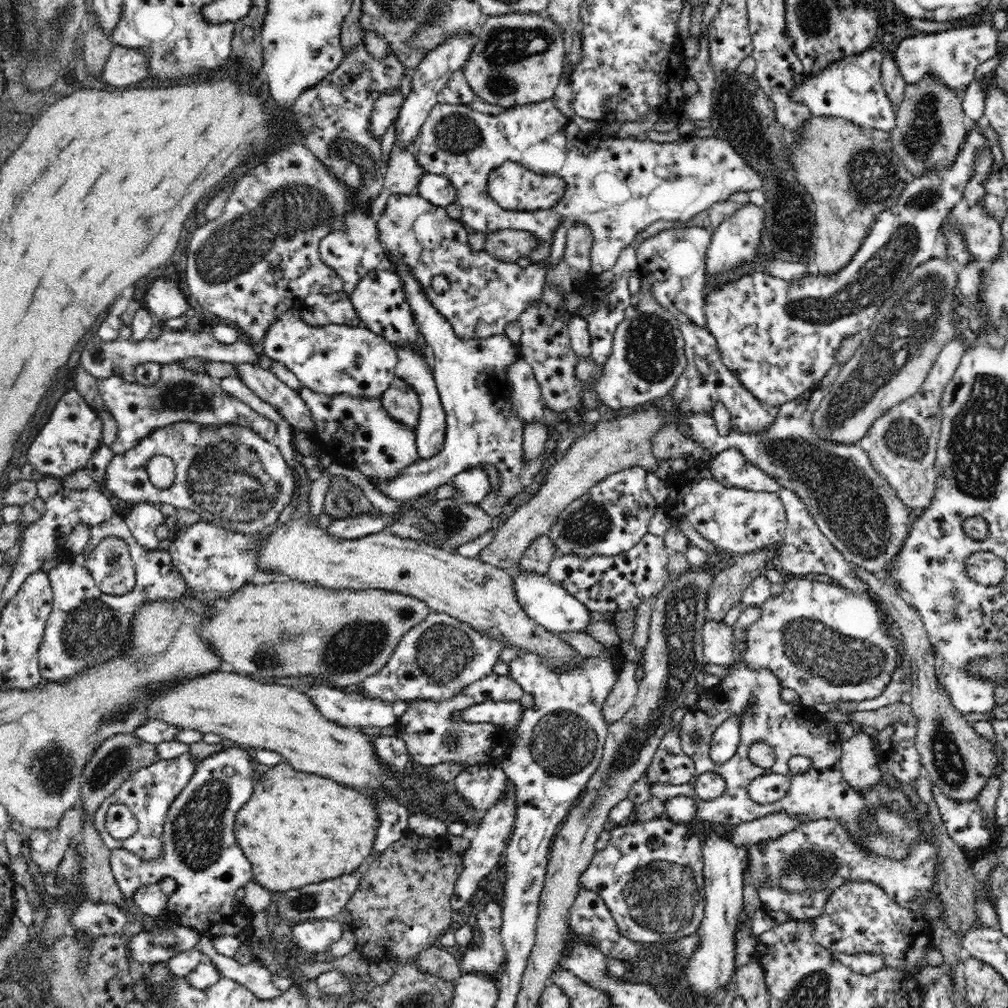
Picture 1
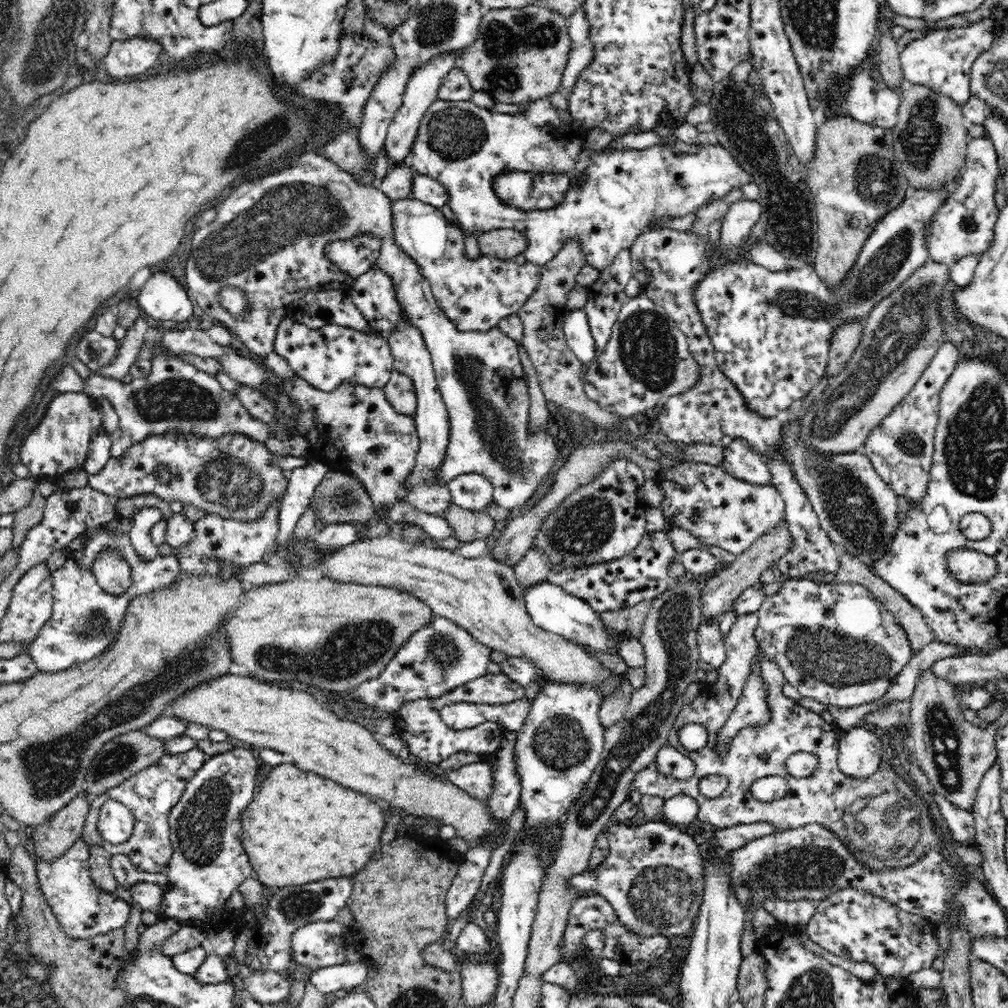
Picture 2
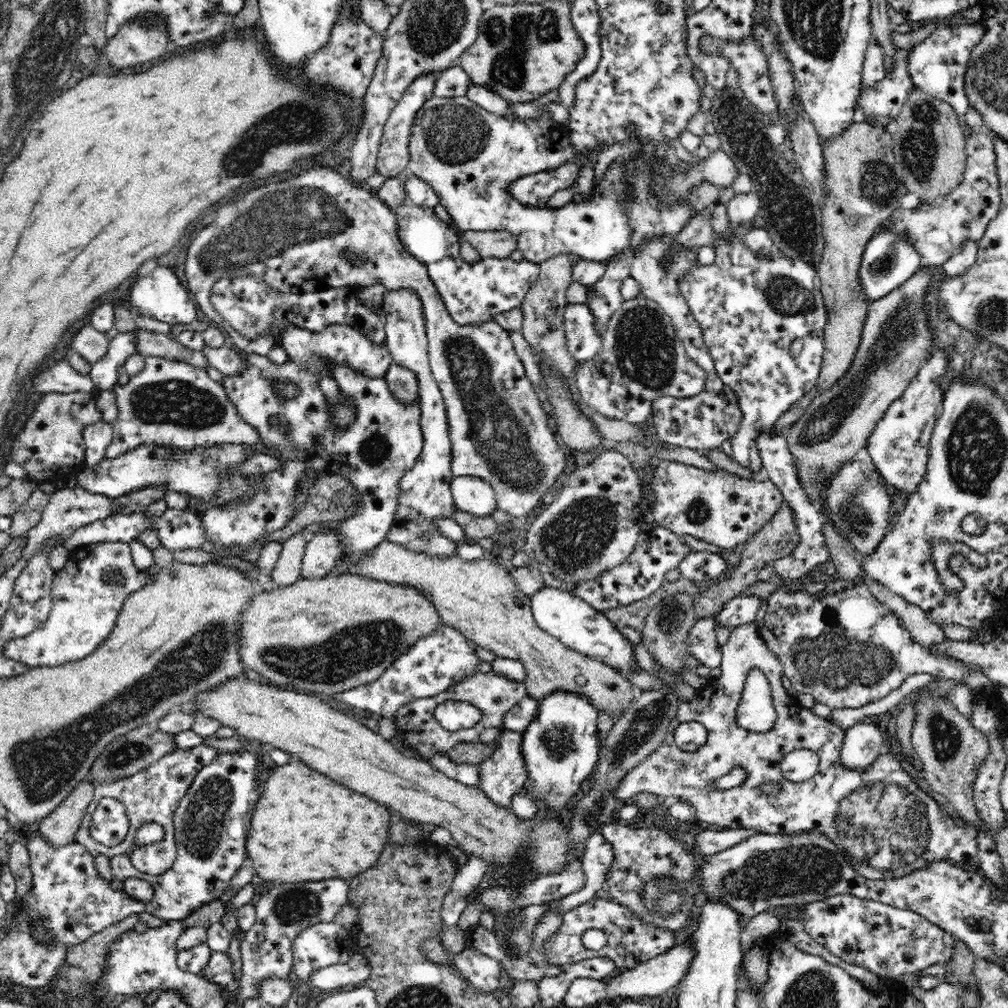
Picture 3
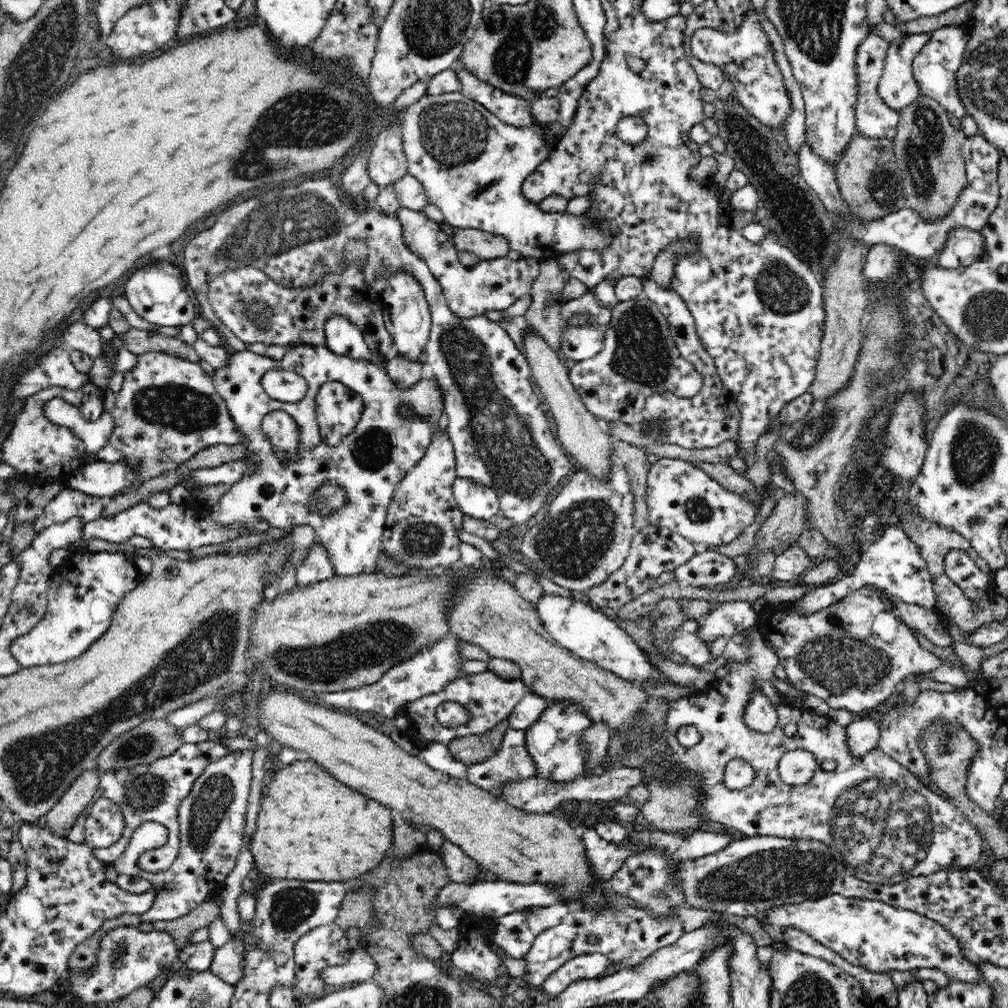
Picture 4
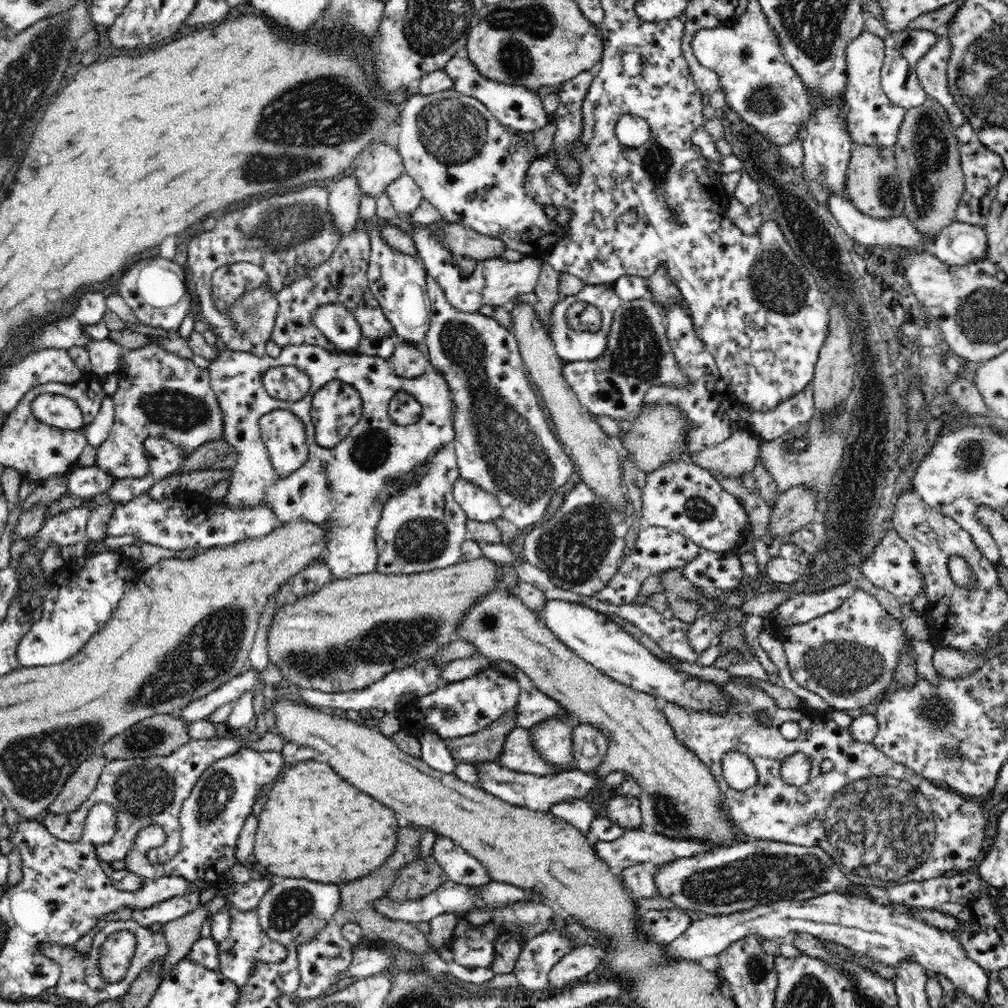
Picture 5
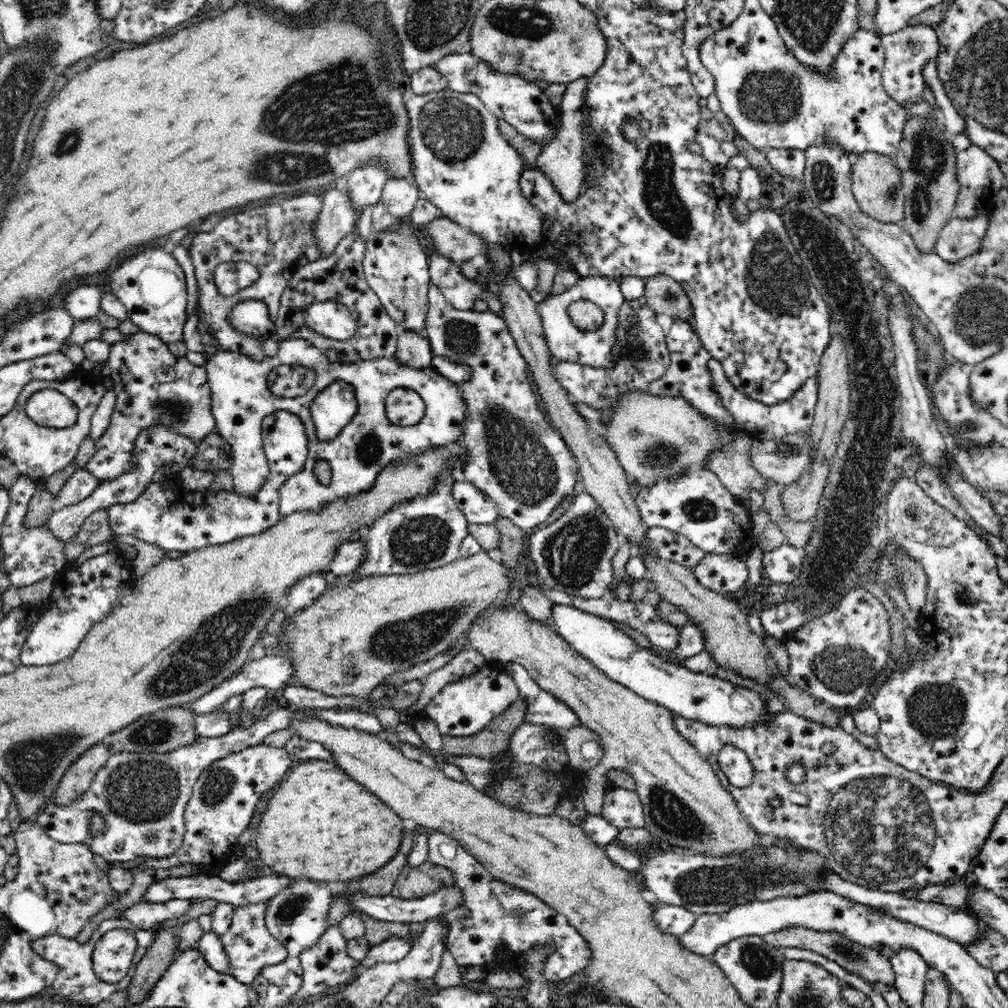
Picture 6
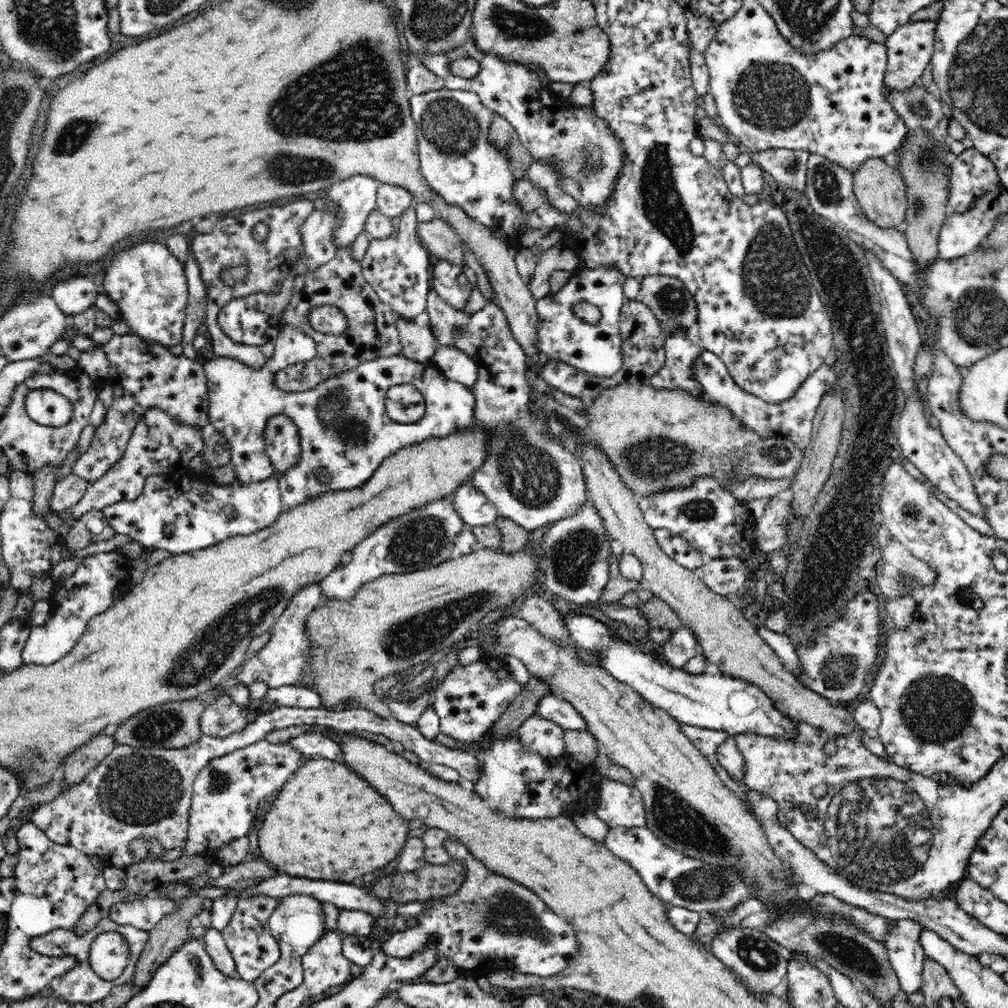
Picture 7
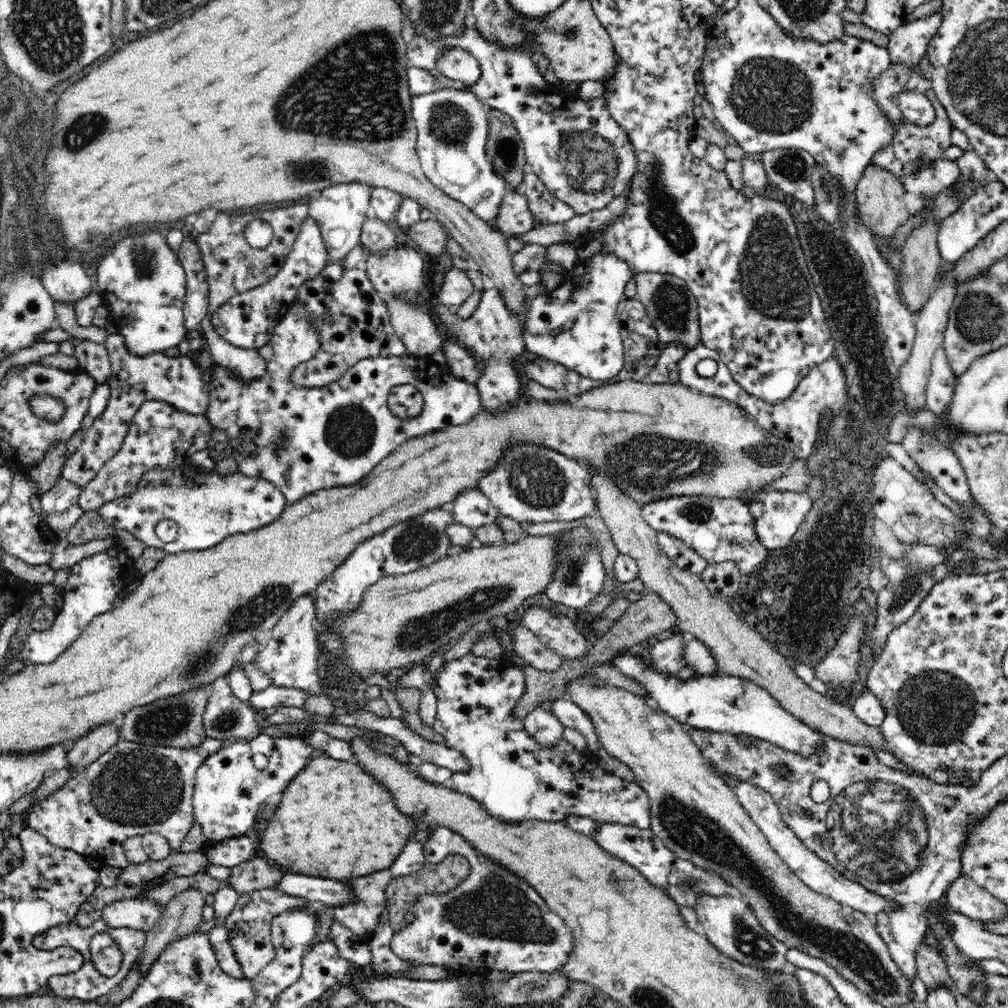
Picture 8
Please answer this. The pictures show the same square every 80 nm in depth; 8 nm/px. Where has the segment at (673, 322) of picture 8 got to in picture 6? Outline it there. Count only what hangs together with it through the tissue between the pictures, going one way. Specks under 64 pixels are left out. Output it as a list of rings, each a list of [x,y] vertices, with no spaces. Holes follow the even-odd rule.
[[[648,278],[644,282],[643,301],[656,314],[667,314],[674,320],[693,320],[690,298],[679,283],[670,278]]]

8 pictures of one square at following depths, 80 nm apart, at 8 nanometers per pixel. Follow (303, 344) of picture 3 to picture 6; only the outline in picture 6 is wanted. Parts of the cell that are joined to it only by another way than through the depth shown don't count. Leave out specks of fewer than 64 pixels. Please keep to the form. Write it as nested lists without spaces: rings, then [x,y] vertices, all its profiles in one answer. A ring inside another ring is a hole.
[[[337,302],[313,303],[305,315],[306,324],[326,338],[350,340],[356,334],[356,316]]]

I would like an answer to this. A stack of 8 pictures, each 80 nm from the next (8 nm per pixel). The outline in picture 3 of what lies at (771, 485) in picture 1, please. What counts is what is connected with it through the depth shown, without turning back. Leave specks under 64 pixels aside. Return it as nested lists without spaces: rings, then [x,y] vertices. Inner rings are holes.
[[[734,236],[730,238],[716,238],[716,262],[704,268],[696,268],[692,272],[688,272],[684,276],[684,280],[679,282],[677,280],[678,289],[684,295],[688,303],[693,317],[700,325],[701,336],[704,337],[704,344],[708,347],[708,352],[714,359],[715,369],[718,376],[724,381],[728,388],[736,393],[737,401],[742,411],[743,420],[741,421],[738,433],[731,439],[732,443],[732,459],[736,461],[743,468],[750,469],[754,473],[754,479],[762,479],[763,477],[763,464],[758,451],[756,442],[759,441],[760,434],[767,433],[768,430],[774,428],[776,421],[786,412],[790,411],[795,403],[799,403],[804,394],[812,390],[816,386],[816,380],[820,374],[820,364],[824,352],[824,326],[828,322],[828,307],[824,302],[824,297],[821,291],[821,280],[817,275],[816,269],[802,262],[802,260],[792,259],[788,256],[780,256],[778,251],[770,251],[765,257],[760,257],[756,251],[752,251],[750,247],[744,246],[742,240],[738,242]]]

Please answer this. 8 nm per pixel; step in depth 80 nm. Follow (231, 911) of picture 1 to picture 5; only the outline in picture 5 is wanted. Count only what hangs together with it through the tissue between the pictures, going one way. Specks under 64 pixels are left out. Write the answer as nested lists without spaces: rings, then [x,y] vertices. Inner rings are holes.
[[[245,747],[213,762],[180,806],[180,852],[164,864],[151,864],[147,858],[138,858],[138,848],[132,846],[128,856],[123,858],[125,869],[146,879],[181,876],[214,883],[223,881],[228,868],[236,862],[234,854],[238,834],[244,828],[246,816],[254,812],[252,806],[256,802],[258,790],[262,790],[264,784],[274,782],[274,776],[281,776],[286,767],[283,756],[278,752],[254,752]],[[187,894],[186,897],[174,897],[168,901],[158,902],[145,910],[133,911],[133,920],[144,928],[150,929],[153,924],[164,925],[166,922],[178,920],[201,907],[201,894]]]

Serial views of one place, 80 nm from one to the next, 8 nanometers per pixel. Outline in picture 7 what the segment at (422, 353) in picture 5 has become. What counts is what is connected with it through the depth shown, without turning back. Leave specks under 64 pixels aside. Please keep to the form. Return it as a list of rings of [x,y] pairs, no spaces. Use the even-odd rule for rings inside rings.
[[[398,315],[396,328],[399,333],[401,355],[415,359],[416,362],[428,362],[439,347],[438,338],[435,337],[430,323],[419,326],[414,319]]]

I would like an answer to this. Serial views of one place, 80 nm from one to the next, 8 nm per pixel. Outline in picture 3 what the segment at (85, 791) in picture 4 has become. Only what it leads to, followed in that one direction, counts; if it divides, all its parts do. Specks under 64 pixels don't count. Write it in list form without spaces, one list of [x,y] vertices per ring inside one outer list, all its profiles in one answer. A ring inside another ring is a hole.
[[[91,780],[78,784],[68,798],[38,824],[43,838],[54,843],[74,842],[74,832],[80,828],[80,822],[92,802],[94,791],[94,782]]]

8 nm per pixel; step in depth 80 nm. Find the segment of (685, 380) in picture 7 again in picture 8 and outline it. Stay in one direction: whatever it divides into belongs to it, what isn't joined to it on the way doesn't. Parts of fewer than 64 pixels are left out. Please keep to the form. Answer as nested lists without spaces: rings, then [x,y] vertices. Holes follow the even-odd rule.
[[[666,344],[662,354],[657,358],[656,364],[652,366],[652,370],[646,376],[647,382],[664,384],[680,383],[677,363],[680,362],[681,356],[686,354],[687,351],[682,344]]]

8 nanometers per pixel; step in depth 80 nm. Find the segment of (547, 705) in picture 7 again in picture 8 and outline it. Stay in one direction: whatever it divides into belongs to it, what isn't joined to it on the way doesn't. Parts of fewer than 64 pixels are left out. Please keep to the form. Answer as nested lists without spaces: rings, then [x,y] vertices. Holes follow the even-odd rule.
[[[567,697],[558,698],[558,700],[547,703],[549,711],[565,726],[573,728],[588,743],[588,751],[595,753],[601,748],[599,735],[596,734],[594,722],[575,702],[570,701]]]

